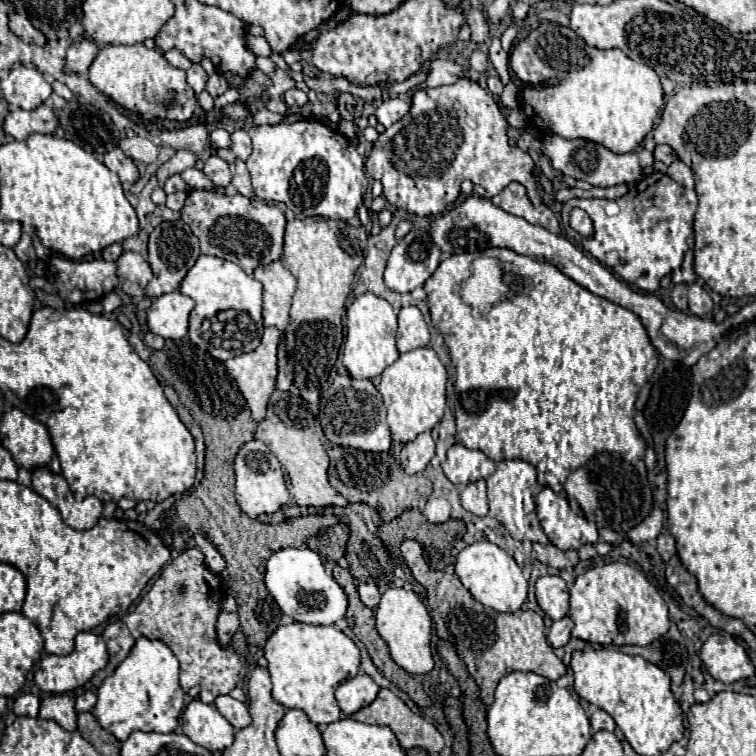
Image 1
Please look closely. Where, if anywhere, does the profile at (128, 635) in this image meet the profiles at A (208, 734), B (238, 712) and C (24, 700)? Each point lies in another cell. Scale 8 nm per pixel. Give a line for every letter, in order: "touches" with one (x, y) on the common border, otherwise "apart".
A: touches (203, 701)
B: touches (218, 696)
C: apart

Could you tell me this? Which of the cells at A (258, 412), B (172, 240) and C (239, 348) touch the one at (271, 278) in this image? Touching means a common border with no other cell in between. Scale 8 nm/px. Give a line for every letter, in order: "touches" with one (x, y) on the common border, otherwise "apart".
A: touches (274, 327)
B: apart
C: touches (261, 298)

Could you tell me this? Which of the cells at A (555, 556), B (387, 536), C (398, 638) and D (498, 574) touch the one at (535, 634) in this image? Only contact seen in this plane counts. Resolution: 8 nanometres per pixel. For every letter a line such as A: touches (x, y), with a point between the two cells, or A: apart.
A: apart
B: touches (422, 553)
C: touches (430, 617)
D: touches (480, 601)

